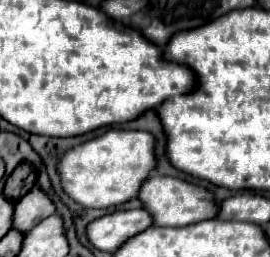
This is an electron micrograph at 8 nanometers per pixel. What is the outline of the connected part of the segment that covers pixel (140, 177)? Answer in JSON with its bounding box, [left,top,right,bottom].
[59,130,157,208]

